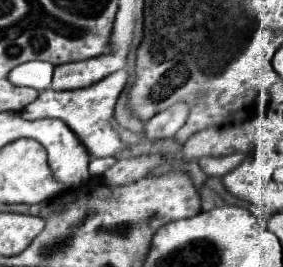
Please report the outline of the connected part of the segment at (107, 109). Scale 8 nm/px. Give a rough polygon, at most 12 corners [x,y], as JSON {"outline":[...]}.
{"outline":[[127,70],[79,92],[43,90],[21,116],[59,118],[93,156],[125,150],[115,106]]}

